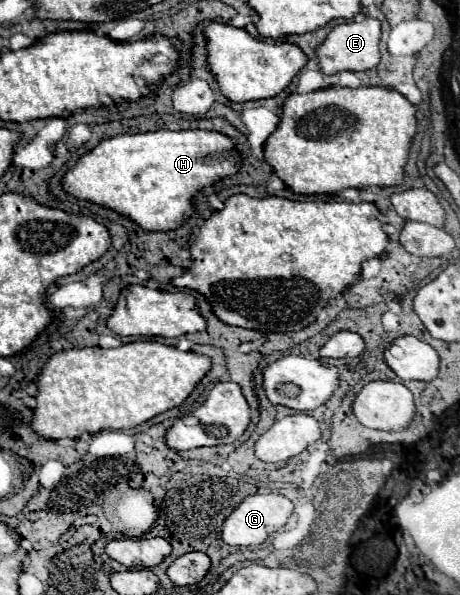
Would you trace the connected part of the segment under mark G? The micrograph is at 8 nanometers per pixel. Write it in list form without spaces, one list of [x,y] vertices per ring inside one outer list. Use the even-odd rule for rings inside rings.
[[[249,495],[245,497],[235,509],[233,513],[223,521],[223,531],[221,531],[221,539],[227,545],[235,545],[235,547],[249,547],[249,545],[259,545],[263,543],[271,533],[279,531],[289,515],[293,513],[293,503],[283,497],[283,495]]]

